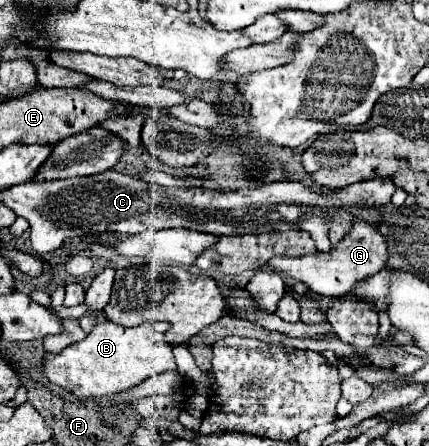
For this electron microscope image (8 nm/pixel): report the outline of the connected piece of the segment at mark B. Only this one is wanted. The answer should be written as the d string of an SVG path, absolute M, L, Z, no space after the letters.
M112 321L96 325L84 341L62 349L58 355L46 355L42 359L42 373L64 391L86 397L110 397L126 391L144 379L176 371L172 345L166 341L168 323L142 323L138 327L122 327Z

